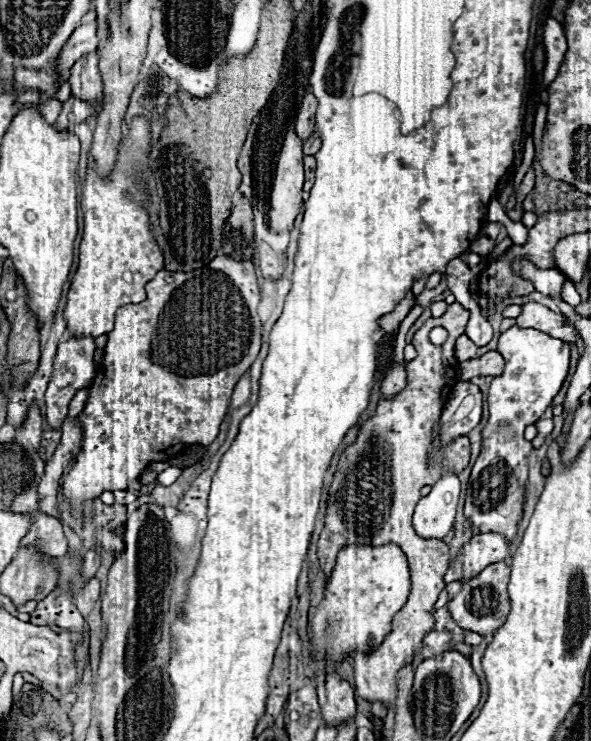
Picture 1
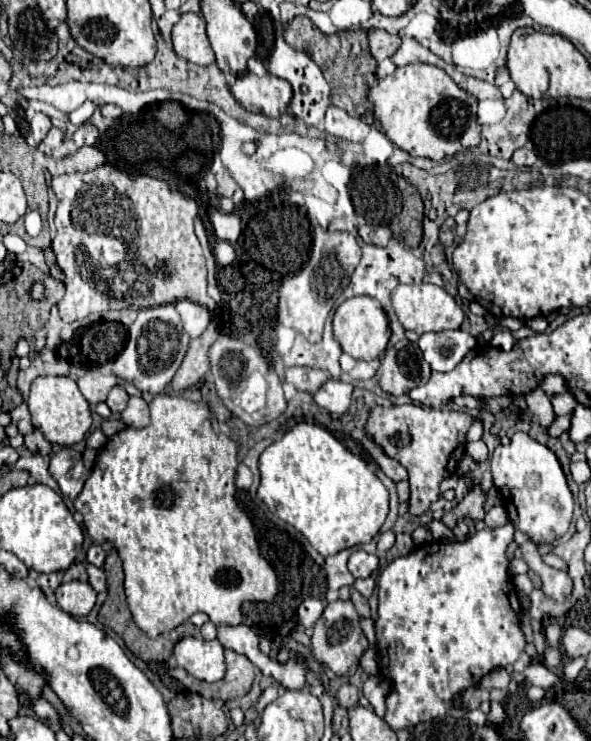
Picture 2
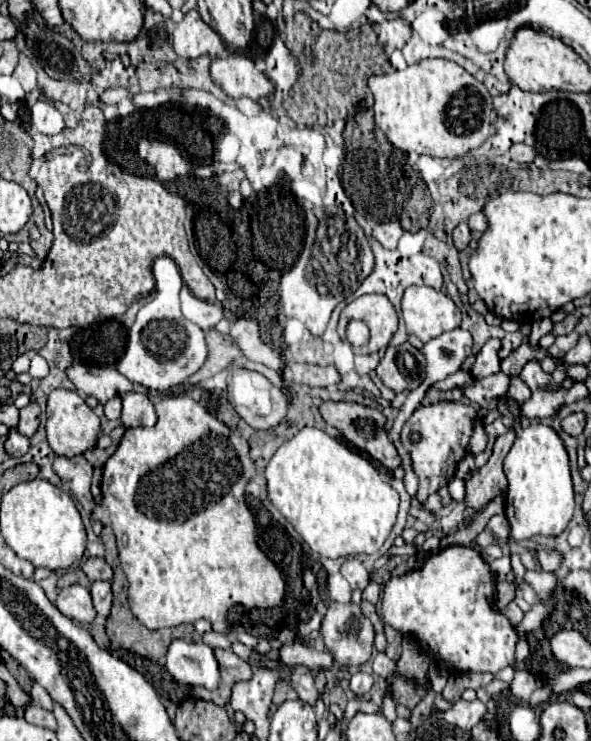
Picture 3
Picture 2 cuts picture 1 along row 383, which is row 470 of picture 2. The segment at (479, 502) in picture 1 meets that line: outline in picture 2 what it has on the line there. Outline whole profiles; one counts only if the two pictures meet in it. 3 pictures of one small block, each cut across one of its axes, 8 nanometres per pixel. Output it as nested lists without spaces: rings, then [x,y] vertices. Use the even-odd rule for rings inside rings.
[[[516,432],[508,446],[498,448],[490,460],[494,486],[498,488],[516,530],[536,544],[552,544],[562,538],[570,528],[574,498],[556,454],[546,444],[540,444],[524,432]]]

